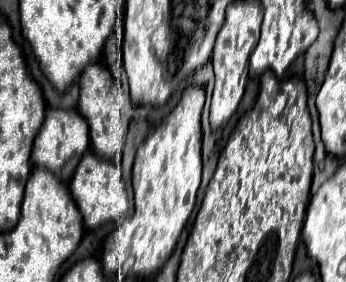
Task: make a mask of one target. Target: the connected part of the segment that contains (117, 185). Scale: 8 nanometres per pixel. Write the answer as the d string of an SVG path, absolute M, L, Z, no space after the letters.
M88 151L82 157L80 165L76 167L76 173L70 181L70 193L88 229L98 229L102 223L118 221L128 211L128 195L126 195L122 171L112 161L100 161L92 151Z

